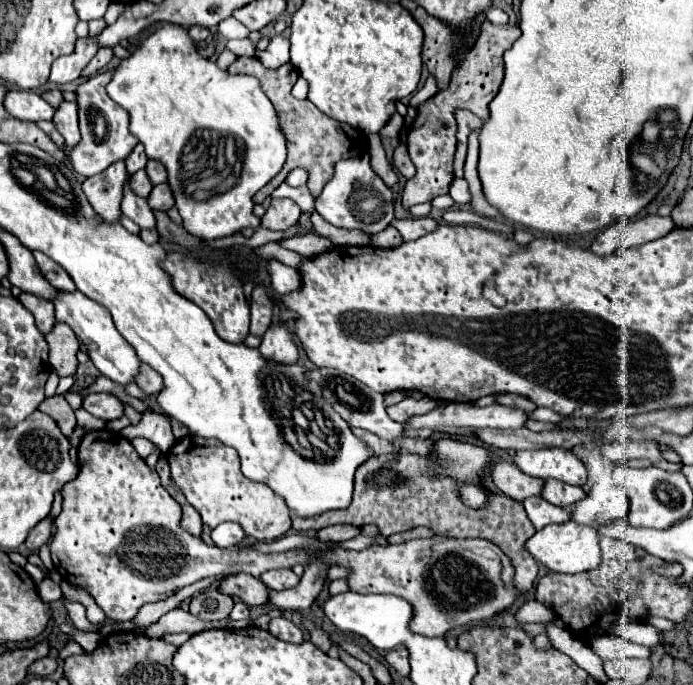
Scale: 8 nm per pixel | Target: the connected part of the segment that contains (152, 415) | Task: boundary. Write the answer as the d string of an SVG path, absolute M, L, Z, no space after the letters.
M155 410L143 412L139 424L131 424L131 426L123 428L121 434L127 440L133 440L135 436L143 436L143 438L155 442L161 448L161 452L167 452L175 444L175 438L171 432L171 420L167 418L167 414L155 412Z

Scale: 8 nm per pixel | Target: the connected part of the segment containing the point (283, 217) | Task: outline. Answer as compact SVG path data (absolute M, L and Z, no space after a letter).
M273 198L265 216L261 218L261 226L269 230L287 230L297 224L301 216L299 206L289 198Z

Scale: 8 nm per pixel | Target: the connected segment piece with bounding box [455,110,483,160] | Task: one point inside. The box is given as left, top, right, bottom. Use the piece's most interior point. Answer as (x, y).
(467, 122)

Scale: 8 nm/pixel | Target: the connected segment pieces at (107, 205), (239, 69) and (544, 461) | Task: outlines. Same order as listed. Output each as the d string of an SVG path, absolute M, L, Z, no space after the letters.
M115 162L107 170L87 178L81 186L89 204L97 210L97 214L107 224L117 224L123 216L119 206L121 206L121 198L123 198L125 180L127 180L125 164Z
M255 56L251 58L237 58L229 68L227 68L229 74L249 74L249 76L255 76L263 88L263 92L267 94L267 98L271 100L271 104L275 106L275 112L277 112L277 118L279 118L279 126L285 134L285 140L287 140L287 160L283 164L283 170L271 180L267 182L267 186L263 186L253 202L255 204L261 204L287 176L289 170L293 168L303 168L307 170L309 174L309 180L307 180L307 188L311 194L321 194L323 186L331 180L333 176L333 166L339 162L339 160L347 160L347 158L359 158L363 156L363 152L367 152L367 136L363 136L361 130L353 128L353 126L347 126L347 124L341 124L333 118L329 118L327 114L323 114L313 102L309 100L297 100L293 94L291 94L291 88L293 84L297 82L299 74L297 70L291 66L291 62L279 66L277 70L269 70L265 68Z
M523 450L515 454L515 464L523 474L541 480L555 478L573 486L583 486L587 480L585 464L571 450Z

